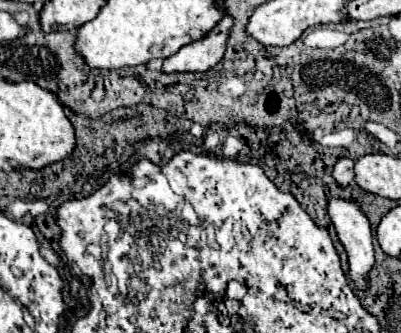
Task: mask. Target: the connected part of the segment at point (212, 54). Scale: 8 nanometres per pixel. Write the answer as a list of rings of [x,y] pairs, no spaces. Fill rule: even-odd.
[[[224,17],[204,39],[190,43],[186,47],[182,47],[176,55],[168,57],[164,61],[164,71],[172,73],[172,71],[208,71],[210,67],[214,67],[226,51],[226,41],[230,35],[230,29],[234,25],[234,17]]]

